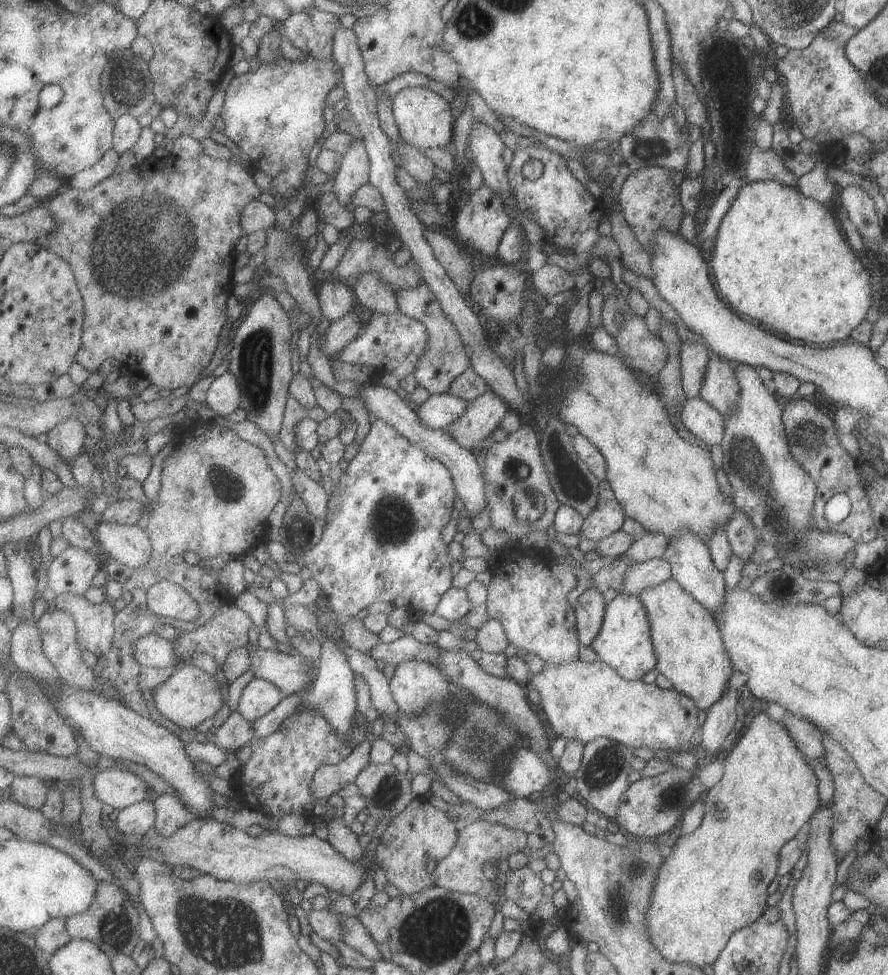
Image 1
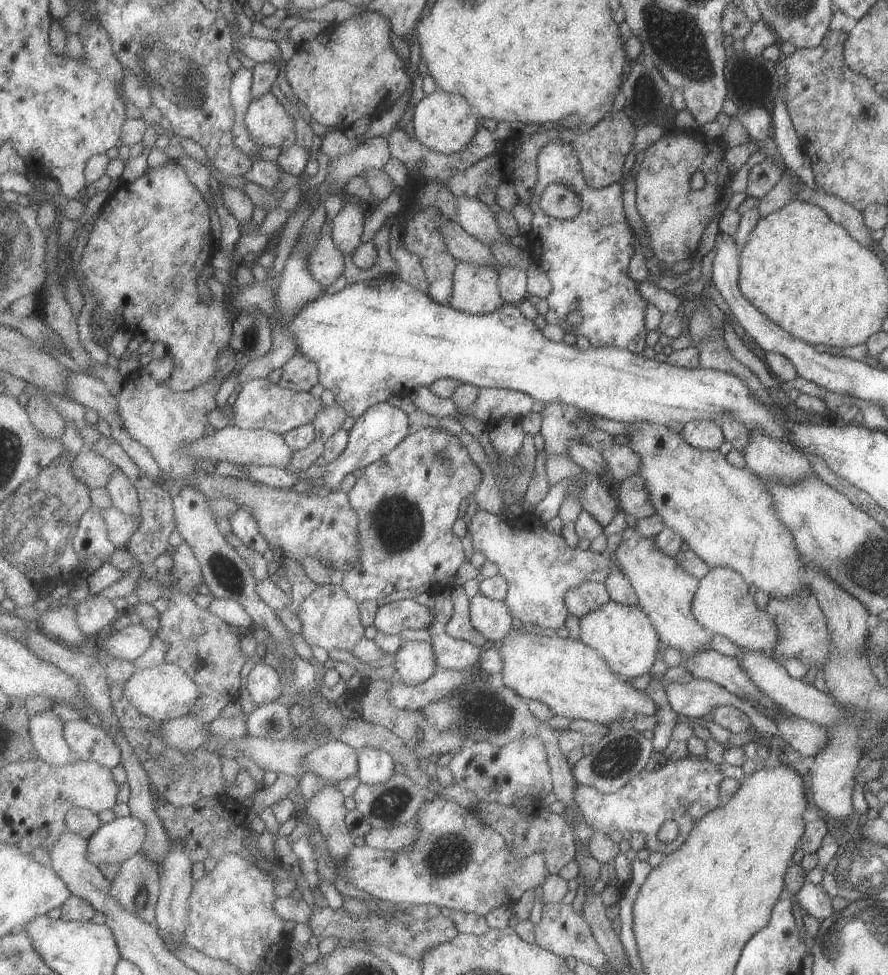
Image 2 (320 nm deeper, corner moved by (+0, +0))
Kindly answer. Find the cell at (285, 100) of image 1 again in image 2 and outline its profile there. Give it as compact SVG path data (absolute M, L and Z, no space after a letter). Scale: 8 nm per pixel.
M272 93L252 101L246 114L246 125L254 139L263 146L278 146L283 151L295 145L297 140L295 119Z

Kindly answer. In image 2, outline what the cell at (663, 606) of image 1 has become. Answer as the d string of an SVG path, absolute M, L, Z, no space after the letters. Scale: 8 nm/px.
M627 527L619 534L619 544L613 551L618 569L629 579L638 598L641 610L648 615L661 644L673 647L681 656L689 656L695 651L709 649L713 634L703 628L691 614L691 601L698 579L685 572L677 561L656 547L653 537L643 536L636 528Z

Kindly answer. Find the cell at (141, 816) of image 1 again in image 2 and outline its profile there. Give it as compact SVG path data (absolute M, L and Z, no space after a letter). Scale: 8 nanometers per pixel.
M132 814L129 817L116 817L103 824L90 838L88 854L96 865L121 865L143 852L147 833L147 825Z

